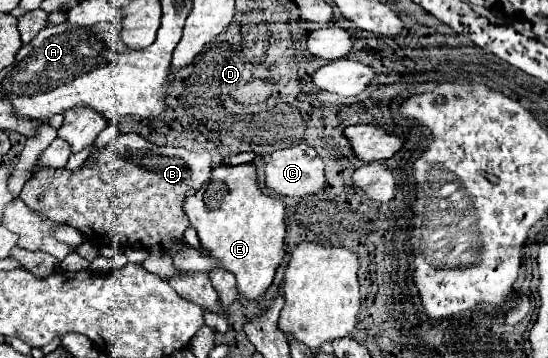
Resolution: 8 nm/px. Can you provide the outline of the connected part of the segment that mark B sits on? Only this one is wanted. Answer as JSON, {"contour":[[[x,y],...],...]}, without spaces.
{"contour":[[[137,133],[119,135],[101,155],[79,171],[47,169],[29,179],[21,199],[29,209],[45,219],[69,223],[87,237],[113,237],[125,247],[143,247],[149,253],[171,253],[181,243],[189,219],[183,203],[211,175],[211,155],[207,151],[187,151],[179,147],[159,147]]]}

